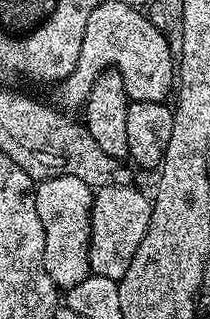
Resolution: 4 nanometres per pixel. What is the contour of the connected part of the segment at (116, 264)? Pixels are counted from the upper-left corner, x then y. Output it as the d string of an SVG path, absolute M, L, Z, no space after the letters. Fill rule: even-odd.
M134 184L104 185L95 193L95 203L91 206L91 246L89 247L89 261L92 274L96 277L113 279L119 282L129 271L129 263L133 263L133 255L137 255L137 247L141 247L141 239L145 239L145 231L151 222L153 201L139 189L134 189Z

